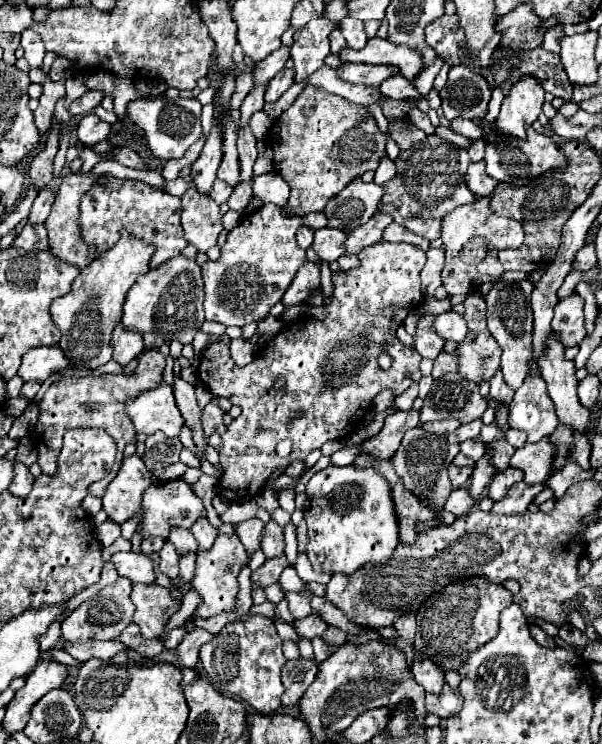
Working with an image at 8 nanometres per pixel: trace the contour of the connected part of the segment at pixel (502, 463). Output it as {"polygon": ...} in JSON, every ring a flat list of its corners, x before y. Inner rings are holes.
{"polygon":[[497,439,493,443,493,465,497,471,505,471,509,467,509,459,515,453,515,447,511,447,505,439]]}

